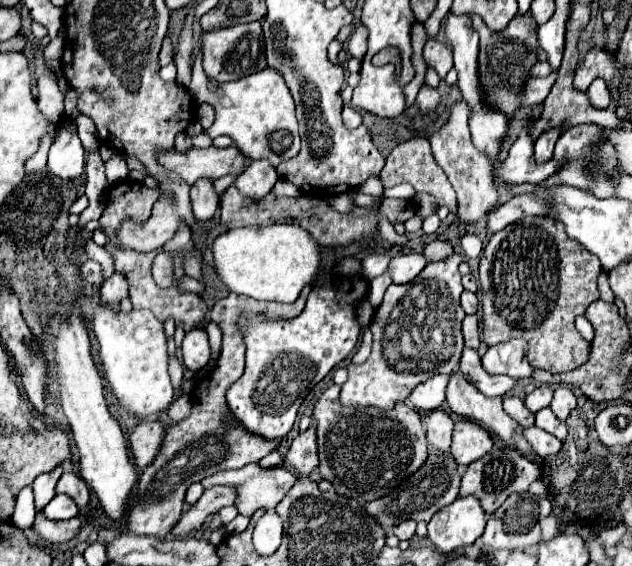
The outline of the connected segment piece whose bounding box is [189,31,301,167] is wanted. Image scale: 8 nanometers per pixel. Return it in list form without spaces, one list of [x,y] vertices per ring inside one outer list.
[[[201,31],[199,35],[200,50],[192,69],[189,93],[193,95],[195,101],[199,99],[199,103],[211,103],[215,107],[215,123],[209,129],[205,129],[205,135],[209,135],[212,140],[219,135],[229,135],[247,157],[269,159],[273,167],[295,157],[299,153],[299,143],[301,143],[299,125],[295,117],[295,103],[283,77],[267,67],[239,81],[223,83],[219,85],[217,91],[211,91],[202,68],[203,34],[204,31]]]

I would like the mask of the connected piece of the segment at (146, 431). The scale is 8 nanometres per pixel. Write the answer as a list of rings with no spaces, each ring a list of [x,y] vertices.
[[[157,419],[145,421],[135,427],[129,439],[131,439],[131,451],[135,457],[135,463],[141,471],[147,469],[155,461],[165,435],[167,435],[167,427]]]

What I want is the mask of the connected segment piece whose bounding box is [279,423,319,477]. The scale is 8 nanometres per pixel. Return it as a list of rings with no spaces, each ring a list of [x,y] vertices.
[[[311,423],[311,427],[297,435],[287,451],[287,455],[283,457],[283,465],[279,467],[293,467],[297,473],[301,473],[301,477],[307,477],[311,471],[315,471],[319,465],[317,459],[317,437],[315,437],[315,423]]]

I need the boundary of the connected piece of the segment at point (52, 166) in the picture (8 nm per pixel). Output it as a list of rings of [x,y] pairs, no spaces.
[[[61,131],[49,149],[49,161],[47,161],[49,173],[53,173],[55,177],[65,179],[65,181],[73,181],[73,179],[81,177],[81,173],[85,169],[83,153],[85,151],[83,151],[83,145],[81,145],[77,133]]]

